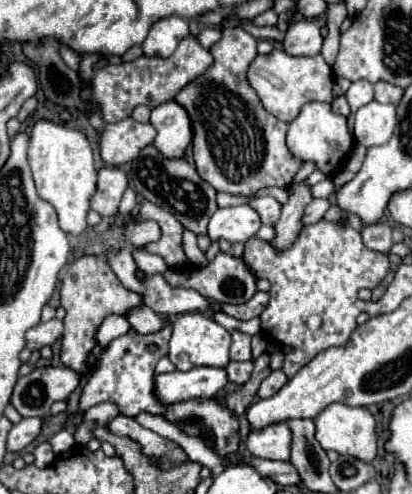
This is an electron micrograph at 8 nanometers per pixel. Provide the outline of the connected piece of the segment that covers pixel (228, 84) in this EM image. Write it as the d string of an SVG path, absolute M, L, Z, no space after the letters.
M224 27L222 39L210 47L214 65L174 97L192 121L192 151L198 175L216 191L242 197L250 197L264 187L288 187L302 167L302 161L286 147L288 123L270 115L248 83L246 71L256 57L256 43L242 27Z

